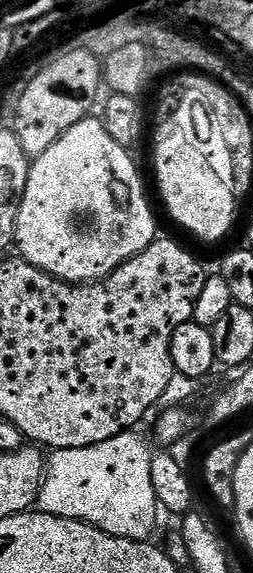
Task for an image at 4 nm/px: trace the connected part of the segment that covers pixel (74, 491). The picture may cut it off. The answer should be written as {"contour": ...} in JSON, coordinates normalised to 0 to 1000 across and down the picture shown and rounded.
{"contour":[[[514,750],[375,778],[198,787],[142,892],[356,914],[455,939],[585,944],[621,921],[628,895],[613,848],[597,848],[597,806],[613,789],[549,756]]]}

